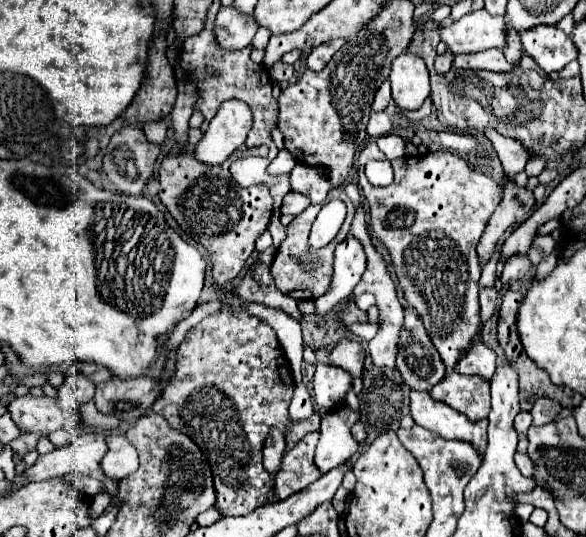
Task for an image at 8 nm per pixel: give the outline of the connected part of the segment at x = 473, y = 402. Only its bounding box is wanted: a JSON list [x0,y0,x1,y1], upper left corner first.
[429,369,491,423]

